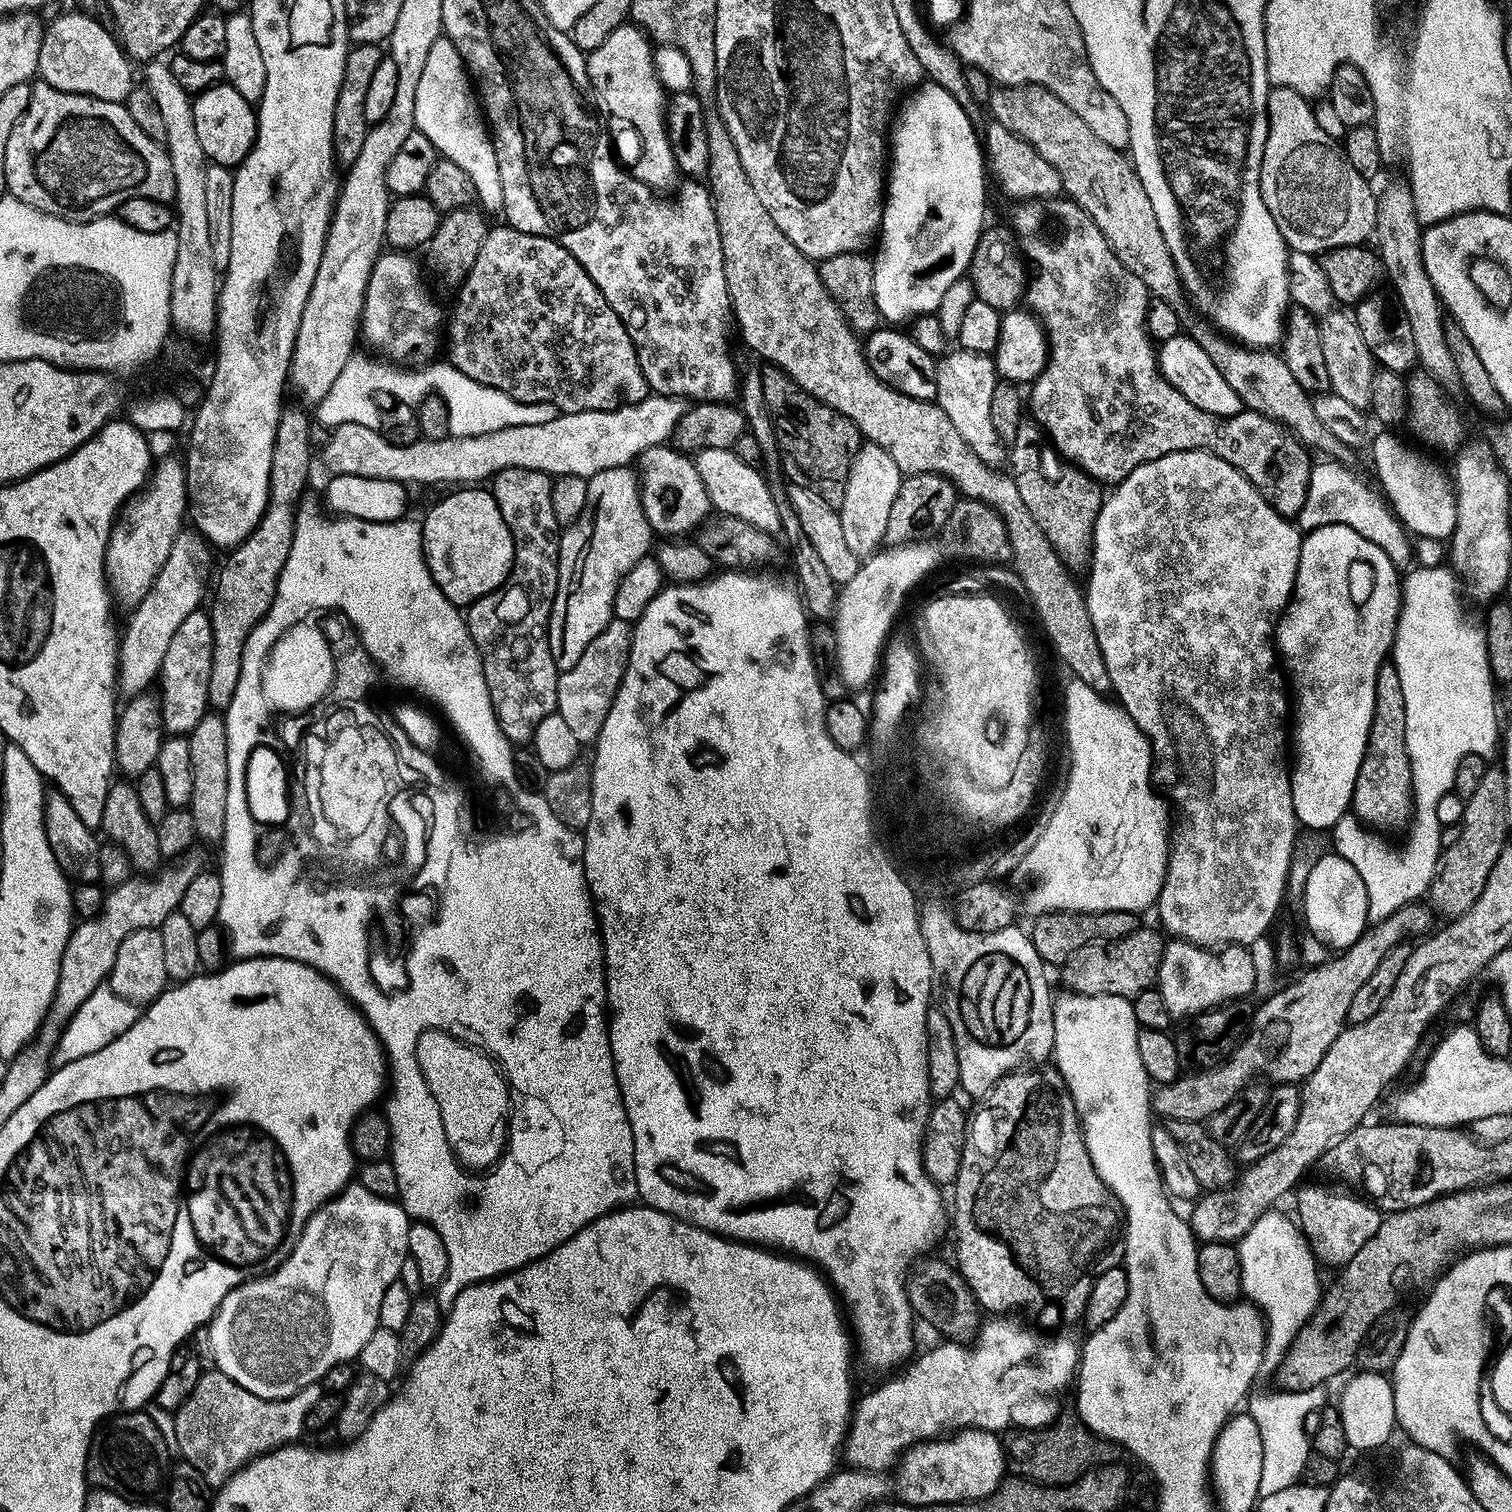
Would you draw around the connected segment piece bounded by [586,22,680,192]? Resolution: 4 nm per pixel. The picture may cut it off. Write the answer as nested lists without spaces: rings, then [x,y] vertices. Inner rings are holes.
[[[625,22],[598,46],[598,50],[587,53],[586,59],[588,77],[599,107],[605,113],[608,111],[610,115],[617,116],[622,123],[629,124],[640,135],[638,160],[630,168],[632,176],[649,188],[662,192],[662,189],[677,183],[676,176],[680,171],[667,136],[666,89],[656,73],[653,51],[653,41],[645,36],[644,31],[631,22]]]

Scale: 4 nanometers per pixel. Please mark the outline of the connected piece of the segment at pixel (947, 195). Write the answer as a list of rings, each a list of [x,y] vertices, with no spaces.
[[[928,82],[917,87],[911,93],[912,101],[904,108],[904,113],[900,116],[900,121],[895,121],[894,131],[890,136],[890,175],[886,180],[886,203],[884,214],[880,218],[878,237],[880,236],[880,253],[874,256],[872,269],[874,270],[874,294],[876,295],[876,305],[881,317],[888,320],[904,320],[915,317],[917,314],[939,313],[940,303],[950,290],[967,273],[968,266],[972,262],[972,255],[976,249],[976,243],[981,232],[986,227],[984,221],[984,172],[986,176],[986,156],[982,151],[982,140],[976,137],[976,132],[972,129],[972,120],[969,113],[956,99],[949,94],[942,86]]]

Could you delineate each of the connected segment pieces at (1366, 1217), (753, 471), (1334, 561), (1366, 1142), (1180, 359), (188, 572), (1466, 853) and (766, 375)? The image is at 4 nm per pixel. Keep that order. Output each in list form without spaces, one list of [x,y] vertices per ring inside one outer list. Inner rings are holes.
[[[1301,1187],[1295,1193],[1296,1208],[1300,1211],[1298,1227],[1308,1241],[1308,1247],[1312,1255],[1316,1257],[1321,1265],[1336,1264],[1343,1266],[1374,1238],[1374,1230],[1378,1230],[1382,1219],[1379,1207],[1373,1206],[1367,1199],[1355,1200],[1352,1196],[1341,1194],[1334,1198],[1334,1190],[1328,1188],[1304,1188]],[[1300,1192],[1300,1193],[1299,1193]],[[1372,1207],[1372,1208],[1371,1208]]]
[[[707,448],[702,452],[695,453],[694,463],[698,474],[705,483],[709,498],[712,499],[713,509],[717,513],[742,519],[753,527],[763,532],[779,533],[782,528],[782,511],[776,505],[777,499],[768,488],[760,468],[751,468],[742,462],[729,449],[714,450]]]
[[[1348,525],[1322,526],[1320,529],[1309,531],[1301,539],[1296,585],[1292,588],[1292,599],[1288,601],[1288,607],[1284,609],[1278,623],[1275,625],[1274,644],[1282,657],[1283,667],[1286,669],[1287,679],[1290,681],[1291,691],[1294,693],[1294,759],[1291,761],[1290,771],[1292,773],[1294,814],[1303,827],[1305,824],[1308,828],[1333,827],[1332,829],[1335,829],[1351,809],[1352,794],[1358,776],[1358,766],[1362,766],[1370,722],[1374,714],[1374,694],[1376,693],[1378,670],[1391,653],[1392,642],[1396,639],[1396,619],[1400,616],[1402,603],[1402,580],[1399,575],[1396,577],[1396,573],[1398,573],[1398,568],[1393,564],[1390,557],[1378,545],[1368,541],[1362,534],[1356,533]]]
[[[1388,1122],[1358,1125],[1350,1134],[1333,1144],[1322,1157],[1322,1165],[1332,1176],[1356,1184],[1361,1180],[1367,1199],[1372,1202],[1388,1200],[1392,1206],[1406,1208],[1424,1204],[1424,1124],[1416,1128],[1391,1128]]]
[[[1185,333],[1171,336],[1157,349],[1157,367],[1162,377],[1183,394],[1196,408],[1220,418],[1235,416],[1243,411],[1244,403],[1208,354],[1205,345],[1198,344]]]
[[[183,546],[177,547],[166,558],[162,570],[158,570],[158,578],[152,583],[152,589],[142,598],[142,602],[136,609],[131,611],[128,620],[128,629],[124,636],[118,640],[118,688],[121,693],[125,692],[125,697],[131,698],[139,696],[145,691],[148,683],[155,681],[160,674],[162,658],[166,658],[166,650],[170,647],[170,641],[174,639],[174,630],[182,626],[191,612],[197,611],[201,607],[200,599],[204,596],[204,584],[200,581],[200,572],[192,565],[192,556]]]
[[[1488,766],[1474,794],[1464,801],[1464,815],[1459,825],[1460,833],[1452,845],[1445,847],[1436,863],[1427,895],[1432,896],[1431,907],[1441,912],[1444,918],[1455,918],[1470,910],[1486,886],[1486,878],[1498,860],[1498,854],[1509,839],[1510,829],[1506,822],[1506,782],[1499,767]],[[1508,836],[1508,837],[1507,837]]]
[[[765,363],[763,367],[759,373],[765,406],[772,417],[787,483],[797,484],[797,489],[820,497],[828,505],[838,506],[844,500],[852,463],[860,450],[860,431],[850,418],[840,416],[833,408],[801,392],[797,384],[776,365]]]

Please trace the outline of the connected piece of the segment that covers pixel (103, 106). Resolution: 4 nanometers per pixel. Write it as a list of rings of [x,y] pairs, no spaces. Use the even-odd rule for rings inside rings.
[[[43,82],[32,84],[30,106],[26,106],[26,114],[22,114],[14,130],[10,130],[10,142],[6,142],[6,182],[8,192],[22,202],[46,214],[77,222],[107,217],[126,198],[141,196],[168,202],[176,195],[168,149],[143,132],[123,103],[63,92]]]

